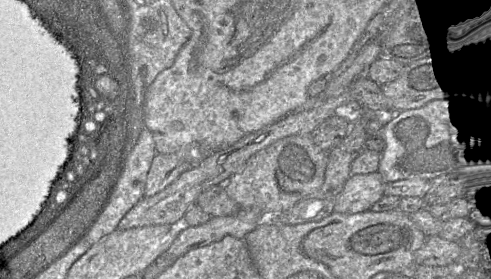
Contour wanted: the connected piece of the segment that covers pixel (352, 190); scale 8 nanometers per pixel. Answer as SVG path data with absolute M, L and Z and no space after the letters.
M378 171L351 175L335 201L334 212L355 214L370 210L384 196L384 186Z

